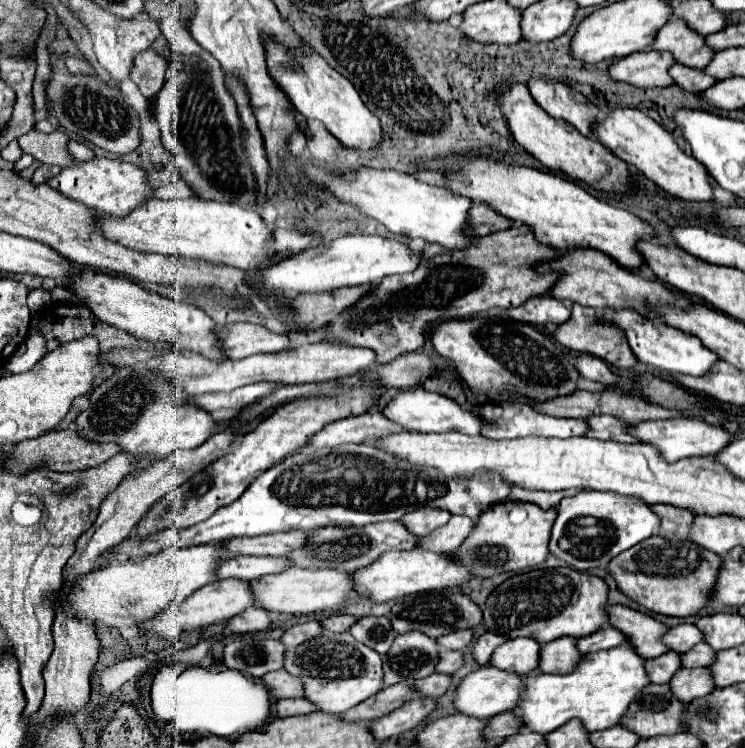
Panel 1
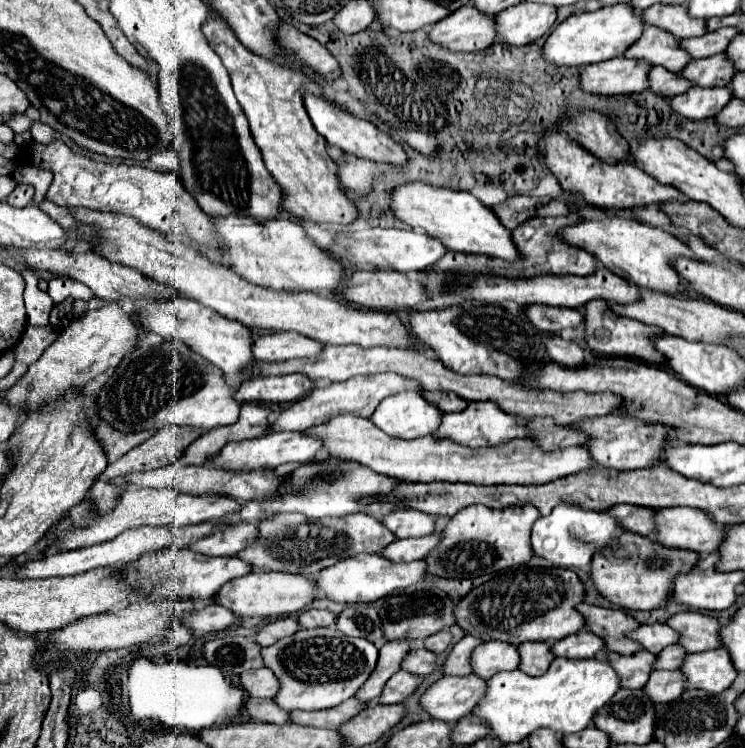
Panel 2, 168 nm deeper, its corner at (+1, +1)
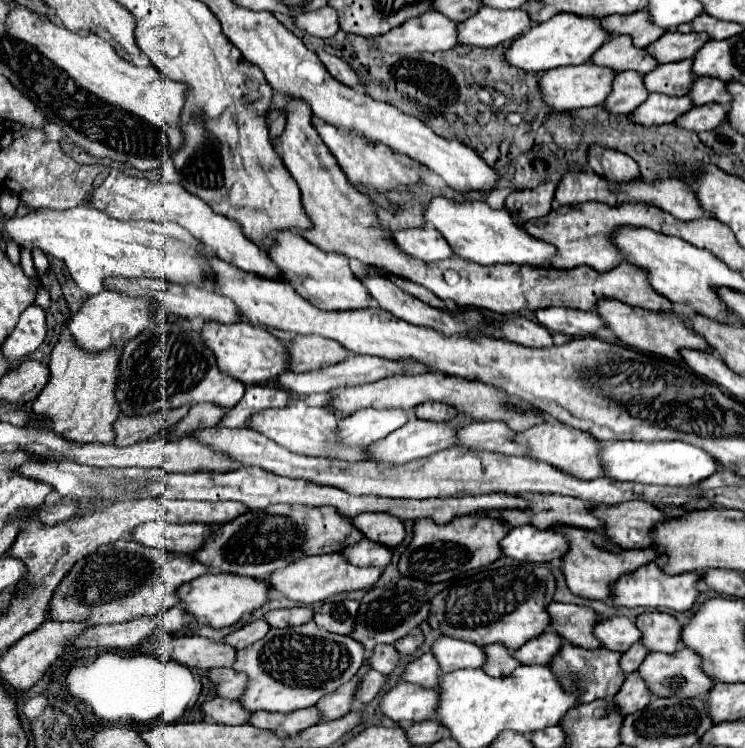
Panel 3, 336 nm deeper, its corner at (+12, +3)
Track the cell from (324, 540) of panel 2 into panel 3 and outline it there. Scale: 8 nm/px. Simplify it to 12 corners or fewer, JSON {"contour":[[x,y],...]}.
{"contour":[[272,504],[216,528],[196,560],[268,578],[366,536],[330,506]]}

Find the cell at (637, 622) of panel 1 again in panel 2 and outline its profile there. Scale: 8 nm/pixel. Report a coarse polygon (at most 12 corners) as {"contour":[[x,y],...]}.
{"contour":[[581,602],[585,628],[617,654],[641,646],[625,638],[637,620],[623,610]]}

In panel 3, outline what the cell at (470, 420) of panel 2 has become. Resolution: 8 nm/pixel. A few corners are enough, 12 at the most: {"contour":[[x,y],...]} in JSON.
{"contour":[[472,418],[408,424],[374,442],[376,460],[406,464],[458,444]]}

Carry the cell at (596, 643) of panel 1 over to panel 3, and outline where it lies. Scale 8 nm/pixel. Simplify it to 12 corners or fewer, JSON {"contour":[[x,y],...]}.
{"contour":[[554,630],[532,638],[514,656],[522,664],[550,664],[564,638]]}

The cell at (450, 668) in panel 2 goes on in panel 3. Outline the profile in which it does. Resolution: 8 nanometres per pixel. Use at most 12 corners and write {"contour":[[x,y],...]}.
{"contour":[[426,652],[402,674],[402,680],[438,688],[442,670]]}

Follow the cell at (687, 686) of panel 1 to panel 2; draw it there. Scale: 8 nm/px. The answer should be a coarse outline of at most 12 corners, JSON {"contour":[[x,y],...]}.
{"contour":[[653,670],[643,686],[651,702],[665,704],[685,690],[685,676]]}

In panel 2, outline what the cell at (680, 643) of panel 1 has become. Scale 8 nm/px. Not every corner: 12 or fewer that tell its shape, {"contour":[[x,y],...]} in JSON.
{"contour":[[641,624],[627,638],[659,654],[679,634],[667,624]]}

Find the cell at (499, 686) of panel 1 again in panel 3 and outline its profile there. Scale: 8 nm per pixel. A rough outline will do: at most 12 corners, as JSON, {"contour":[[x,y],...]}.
{"contour":[[400,682],[380,702],[396,722],[430,720],[440,692]]}

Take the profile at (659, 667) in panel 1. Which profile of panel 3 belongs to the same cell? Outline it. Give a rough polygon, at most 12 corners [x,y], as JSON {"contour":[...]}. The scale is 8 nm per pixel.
{"contour":[[564,644],[556,664],[580,676],[580,702],[616,696],[620,652]]}

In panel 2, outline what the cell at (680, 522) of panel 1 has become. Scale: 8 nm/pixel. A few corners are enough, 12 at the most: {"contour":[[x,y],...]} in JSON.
{"contour":[[619,504],[607,510],[623,530],[653,534],[653,510]]}

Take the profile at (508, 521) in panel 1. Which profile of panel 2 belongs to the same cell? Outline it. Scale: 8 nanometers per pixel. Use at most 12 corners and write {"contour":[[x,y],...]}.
{"contour":[[533,506],[459,510],[427,572],[475,578],[531,560]]}

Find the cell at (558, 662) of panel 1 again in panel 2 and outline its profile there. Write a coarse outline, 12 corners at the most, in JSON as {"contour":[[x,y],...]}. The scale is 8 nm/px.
{"contour":[[523,642],[519,670],[531,676],[547,672],[551,646]]}

